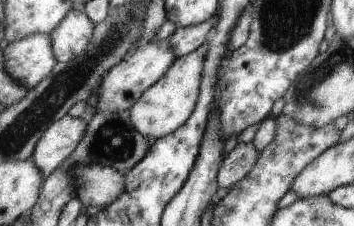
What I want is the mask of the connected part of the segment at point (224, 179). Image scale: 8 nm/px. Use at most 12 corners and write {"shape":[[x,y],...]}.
{"shape":[[252,142],[228,153],[218,173],[231,189],[253,169],[260,153]]}

